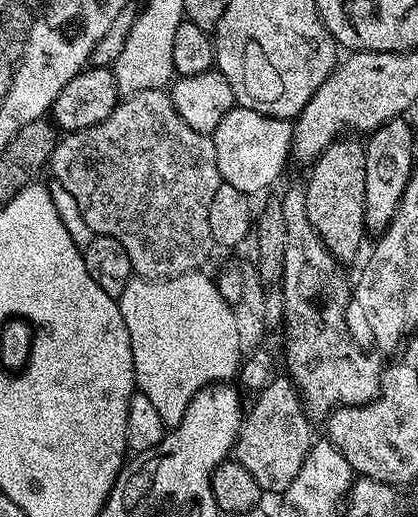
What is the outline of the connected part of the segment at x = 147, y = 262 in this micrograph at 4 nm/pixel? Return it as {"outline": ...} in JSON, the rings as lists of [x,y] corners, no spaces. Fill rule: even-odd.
{"outline":[[[152,88],[151,90],[143,90],[142,92],[126,95],[115,106],[113,113],[107,118],[103,118],[103,122],[99,122],[87,130],[79,130],[78,132],[62,135],[58,139],[51,157],[52,168],[55,178],[53,180],[75,198],[75,203],[79,206],[79,214],[90,226],[93,233],[99,236],[115,238],[115,242],[120,242],[123,250],[127,250],[127,258],[131,258],[134,277],[142,280],[170,280],[188,272],[198,271],[202,267],[201,263],[209,256],[209,248],[212,249],[214,247],[214,242],[211,238],[209,211],[211,210],[211,198],[215,198],[215,190],[219,190],[219,186],[223,183],[219,167],[216,165],[215,146],[206,133],[191,130],[191,126],[187,126],[187,122],[183,122],[183,118],[179,118],[168,91]]]}

